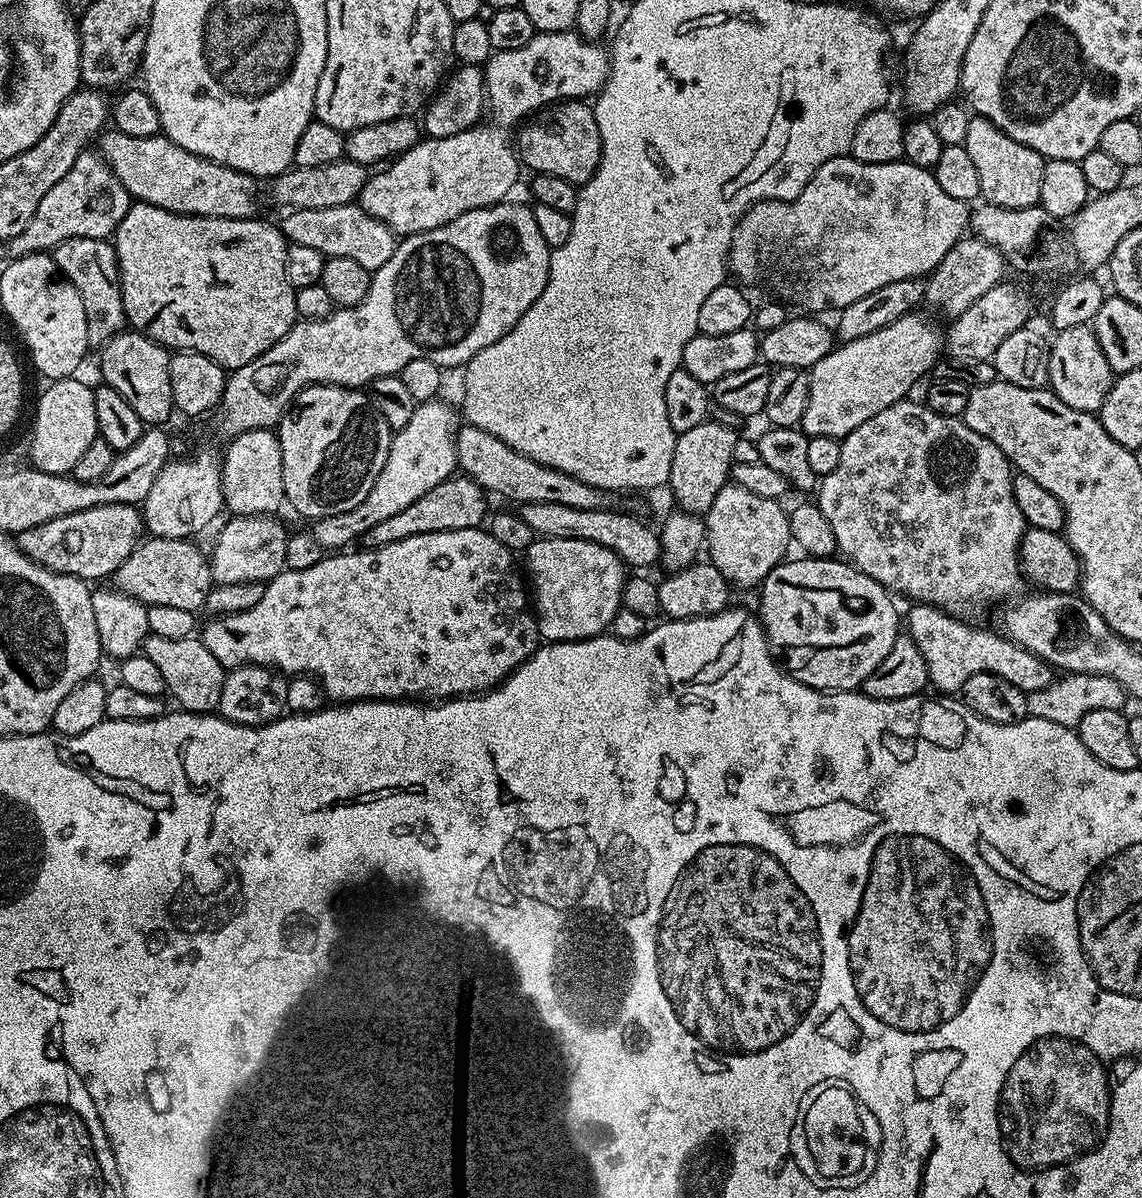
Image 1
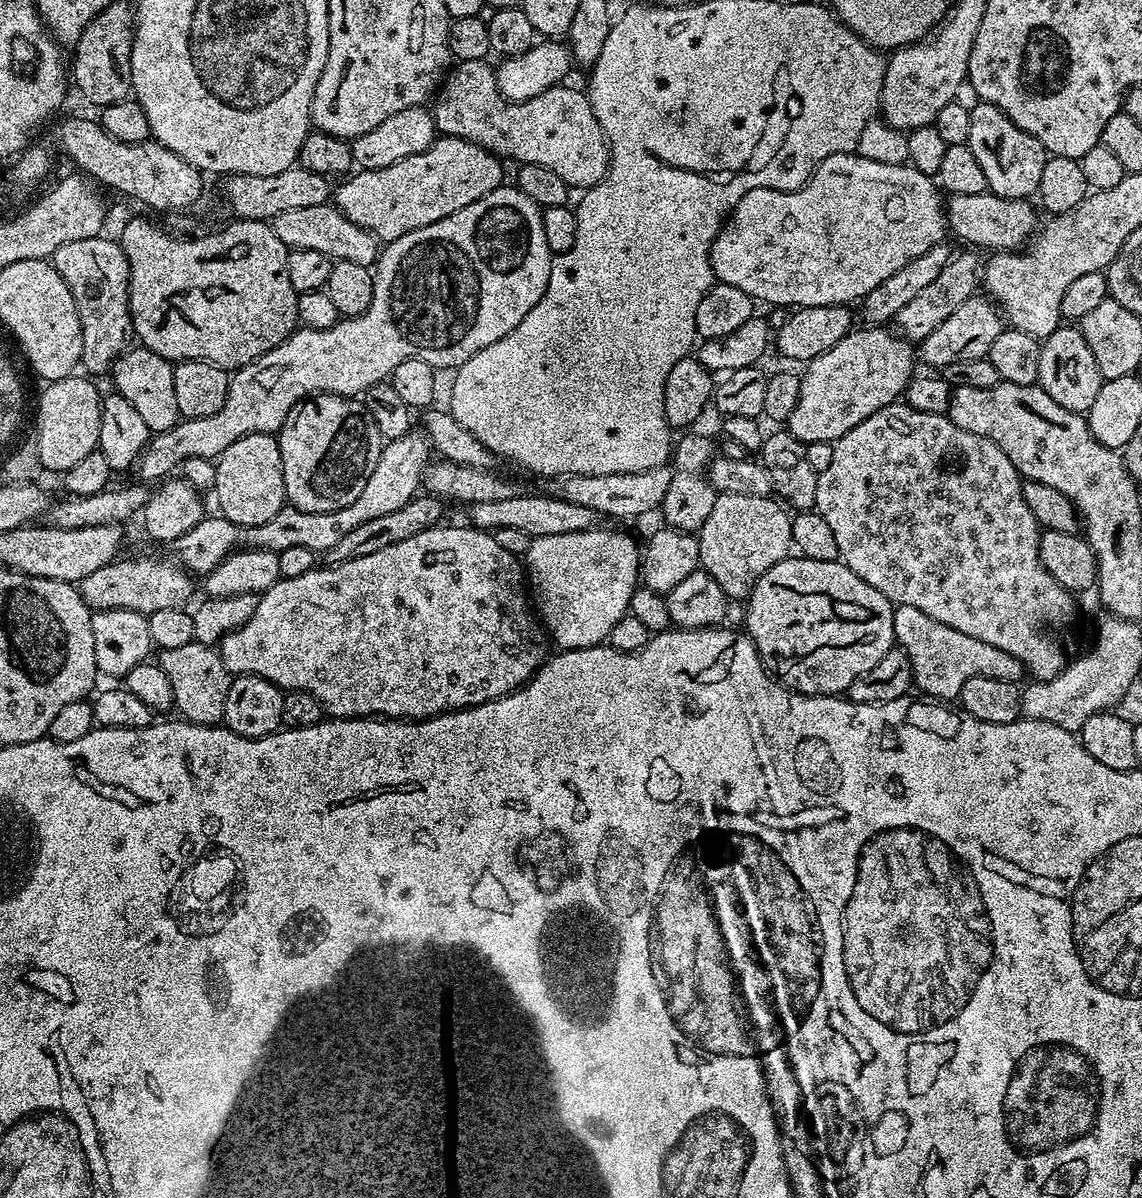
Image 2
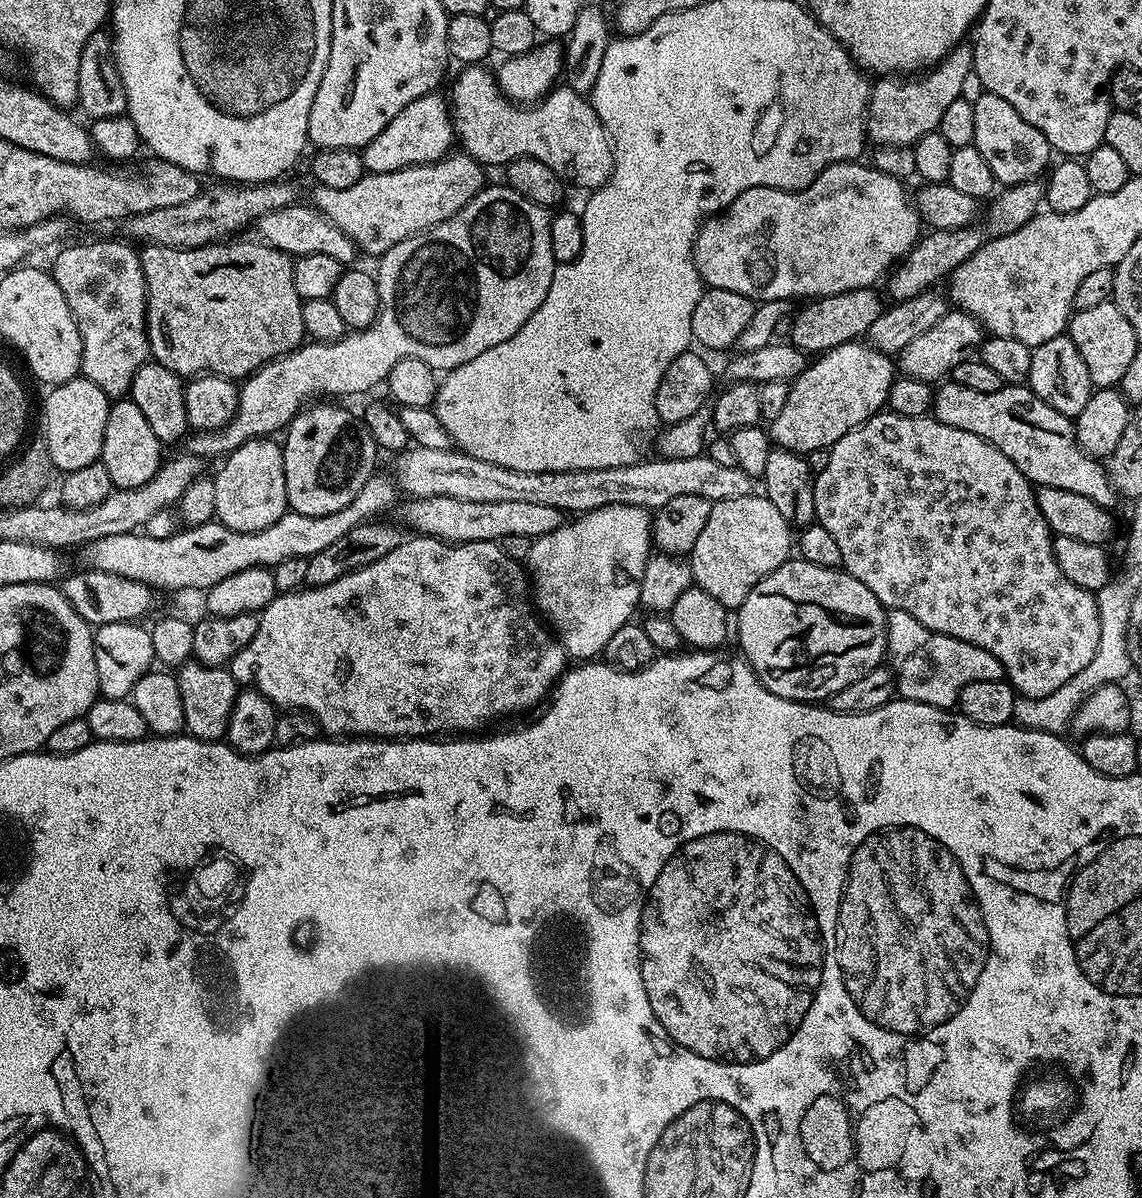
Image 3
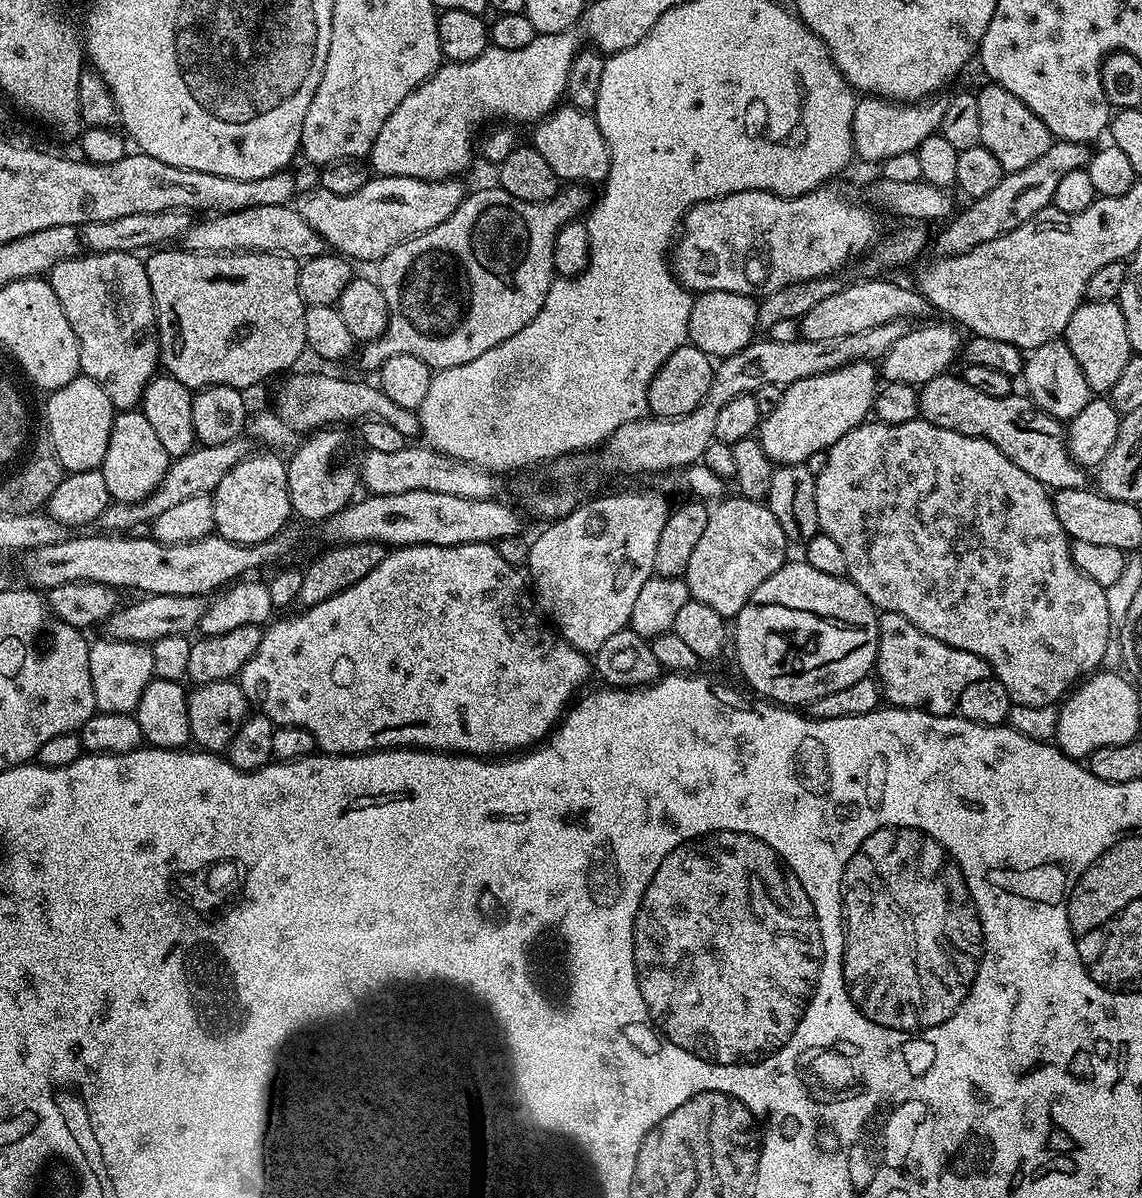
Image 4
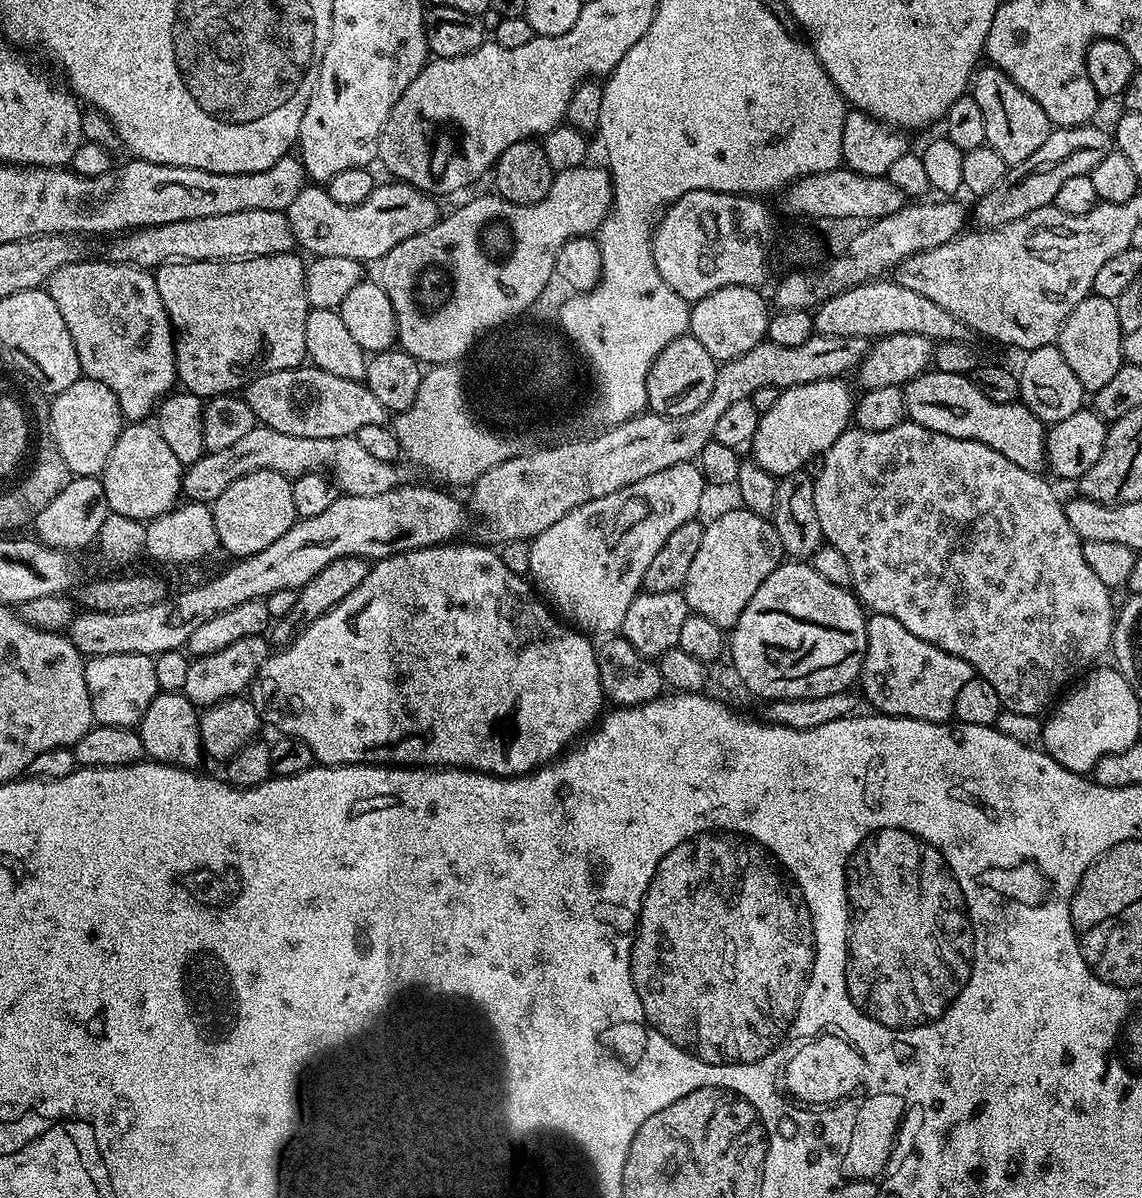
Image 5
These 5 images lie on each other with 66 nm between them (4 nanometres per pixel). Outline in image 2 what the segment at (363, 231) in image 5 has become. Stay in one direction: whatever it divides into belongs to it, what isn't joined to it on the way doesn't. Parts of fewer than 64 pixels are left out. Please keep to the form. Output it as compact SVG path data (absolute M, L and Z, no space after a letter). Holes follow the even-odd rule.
M440 136L433 139L432 144L422 154L402 158L394 162L394 166L386 166L378 170L360 170L349 175L339 183L342 185L338 184L335 187L334 207L346 218L350 218L350 222L362 226L362 230L371 232L377 241L397 240L402 238L402 234L410 234L410 230L430 226L462 210L462 206L470 206L470 202L478 202L478 198L501 187L505 180L504 168L500 164L503 164L501 157L479 148L474 142L466 142L453 136Z

